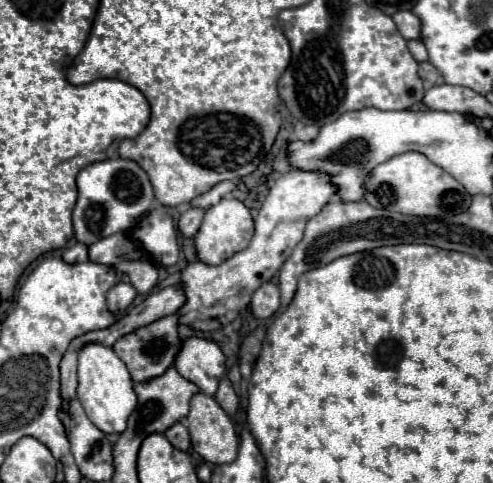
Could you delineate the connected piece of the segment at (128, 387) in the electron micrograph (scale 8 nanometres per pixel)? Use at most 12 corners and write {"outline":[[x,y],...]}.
{"outline":[[105,345],[79,351],[77,399],[103,433],[137,405],[125,363]]}

